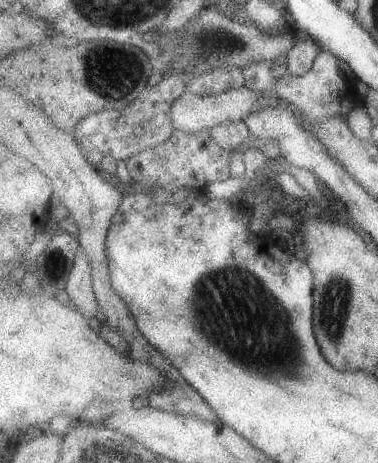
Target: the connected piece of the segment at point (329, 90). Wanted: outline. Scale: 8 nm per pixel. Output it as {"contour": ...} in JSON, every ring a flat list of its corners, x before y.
{"contour":[[325,51,317,57,314,67,303,76,296,77,287,73,283,77,274,75,276,63,253,63,244,68,247,86,258,91,273,91,297,111,301,111,310,121,324,121,331,117,347,117,350,112,359,104,357,94,355,94,355,84,359,82,356,78,350,84,341,78,339,70,340,58,331,51]]}

